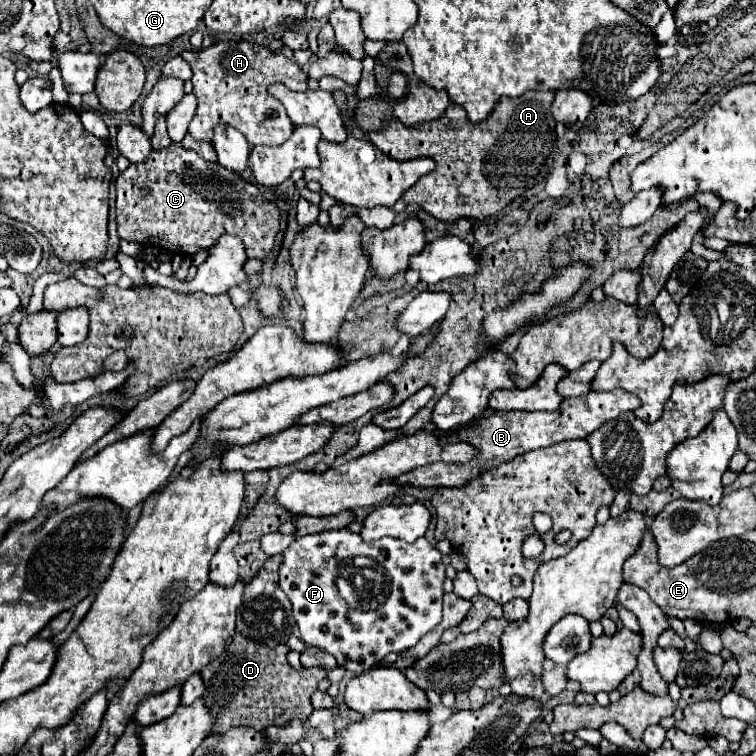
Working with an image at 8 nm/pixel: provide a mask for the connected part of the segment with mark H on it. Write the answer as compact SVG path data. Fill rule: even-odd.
M217 42L197 52L183 50L181 56L193 68L193 92L199 98L195 118L189 124L191 136L197 140L211 140L211 130L217 124L229 124L241 130L251 146L279 146L291 136L293 124L281 102L277 102L267 88L269 84L281 82L291 90L307 90L308 76L281 52L273 52L255 42Z

